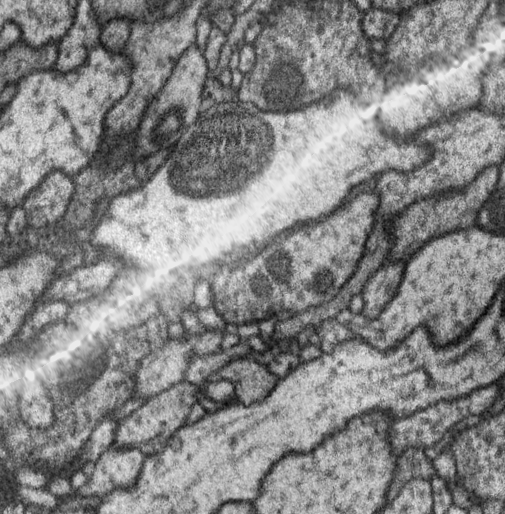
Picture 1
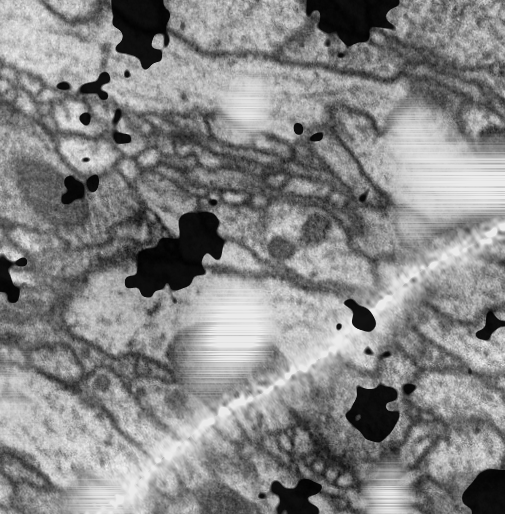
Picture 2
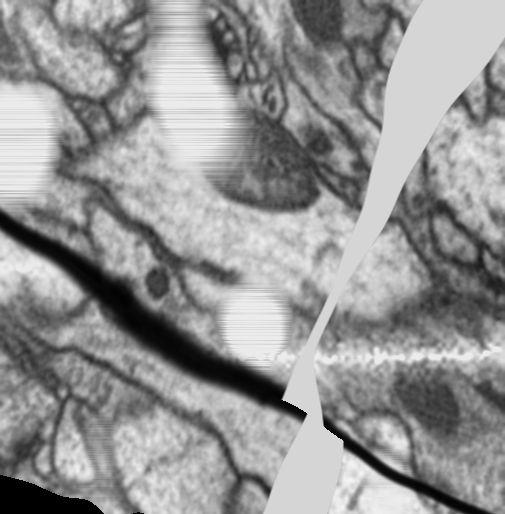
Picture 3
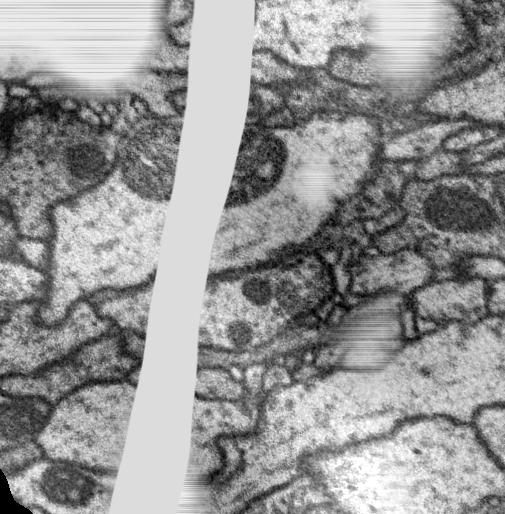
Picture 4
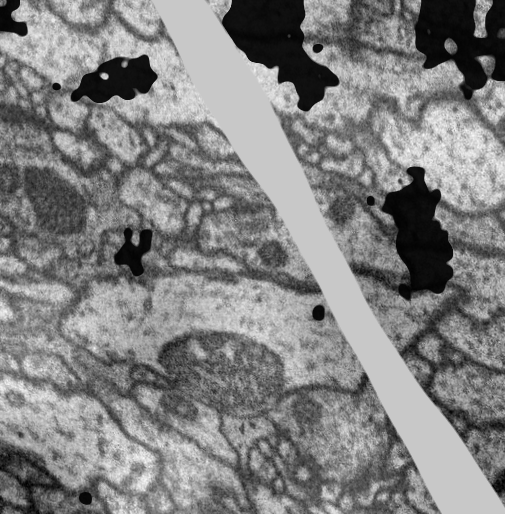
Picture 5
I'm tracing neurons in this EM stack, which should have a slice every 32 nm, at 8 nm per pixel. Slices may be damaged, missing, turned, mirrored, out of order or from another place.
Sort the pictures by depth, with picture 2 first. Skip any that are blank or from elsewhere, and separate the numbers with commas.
2, 3, 5, 4, 1

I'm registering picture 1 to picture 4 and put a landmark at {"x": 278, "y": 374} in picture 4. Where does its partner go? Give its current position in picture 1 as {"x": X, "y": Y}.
{"x": 328, "y": 336}

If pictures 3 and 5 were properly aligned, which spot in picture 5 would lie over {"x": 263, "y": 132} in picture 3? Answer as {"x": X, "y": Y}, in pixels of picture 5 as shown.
{"x": 229, "y": 397}

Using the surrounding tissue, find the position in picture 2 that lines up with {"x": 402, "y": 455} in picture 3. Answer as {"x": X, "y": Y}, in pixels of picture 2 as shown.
{"x": 62, "y": 137}

